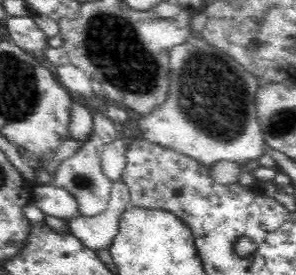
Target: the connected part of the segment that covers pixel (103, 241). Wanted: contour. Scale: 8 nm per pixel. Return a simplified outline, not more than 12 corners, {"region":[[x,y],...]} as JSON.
{"region":[[122,180],[113,183],[106,209],[63,218],[88,249],[111,246],[124,210],[133,206]]}

